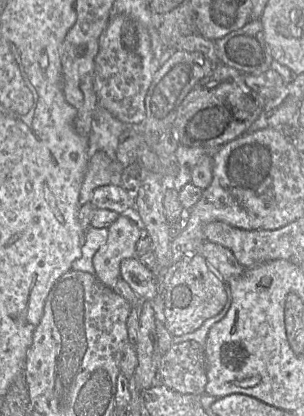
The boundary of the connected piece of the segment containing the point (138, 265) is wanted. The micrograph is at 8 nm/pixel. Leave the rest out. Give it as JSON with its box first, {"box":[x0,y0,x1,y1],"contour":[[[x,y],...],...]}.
{"box":[120,258,156,301],"contour":[[[137,258],[123,260],[120,265],[120,275],[140,299],[151,301],[156,297],[156,279],[152,272]]]}

